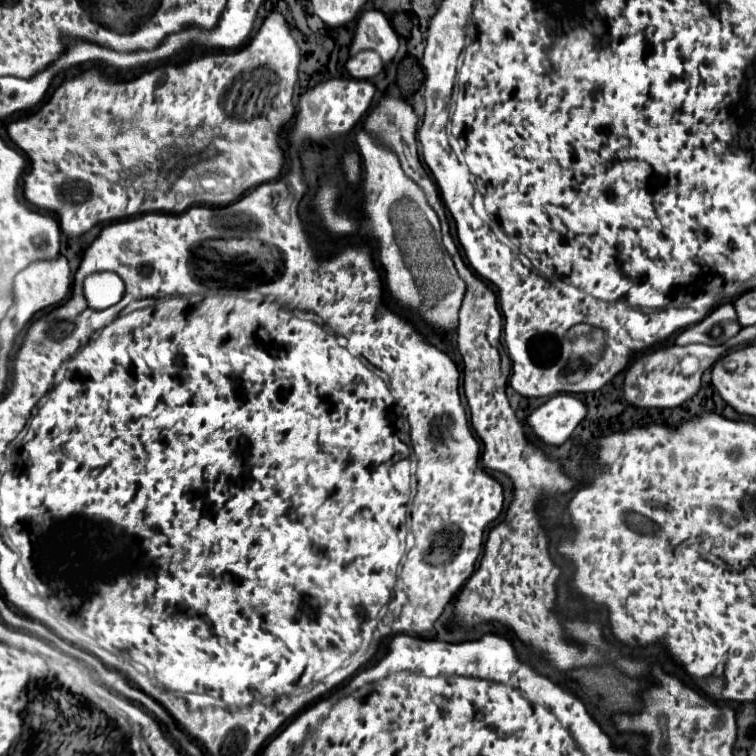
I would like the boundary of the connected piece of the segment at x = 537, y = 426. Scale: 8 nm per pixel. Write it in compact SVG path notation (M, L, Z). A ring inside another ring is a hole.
M556 394L528 416L528 424L538 440L560 446L572 436L586 414L586 404L574 394Z

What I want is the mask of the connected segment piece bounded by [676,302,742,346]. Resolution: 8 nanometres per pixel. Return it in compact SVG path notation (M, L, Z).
M724 302L718 308L712 310L710 316L706 316L702 322L698 322L696 326L690 326L686 330L682 330L676 336L676 344L724 344L726 340L730 340L732 336L736 336L742 326L738 324L738 314L734 312L734 304L732 302Z

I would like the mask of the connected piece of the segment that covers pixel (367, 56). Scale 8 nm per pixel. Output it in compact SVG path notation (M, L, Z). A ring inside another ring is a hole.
M370 50L360 52L346 62L346 70L354 80L370 80L378 76L382 68L384 68L384 62L376 52L370 52Z

